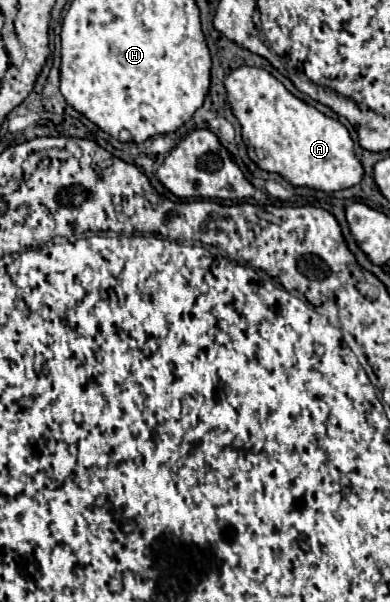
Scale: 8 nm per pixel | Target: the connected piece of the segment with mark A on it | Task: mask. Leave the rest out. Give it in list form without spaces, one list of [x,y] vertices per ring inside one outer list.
[[[240,66],[230,76],[226,76],[224,88],[226,88],[228,102],[232,106],[232,112],[242,126],[242,140],[248,146],[248,156],[260,170],[280,174],[292,186],[306,186],[314,190],[324,190],[324,192],[350,188],[362,180],[364,170],[360,160],[354,154],[354,148],[352,148],[354,142],[350,140],[346,126],[334,118],[324,116],[320,110],[308,106],[300,98],[292,96],[284,88],[284,84],[276,80],[272,74],[268,74],[266,70]]]

